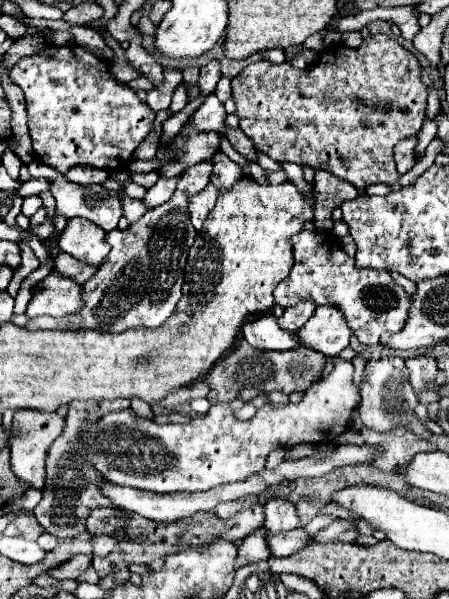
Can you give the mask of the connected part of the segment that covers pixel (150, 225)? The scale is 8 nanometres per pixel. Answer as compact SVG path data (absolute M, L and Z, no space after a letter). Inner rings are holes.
M210 161L188 167L170 201L150 209L144 219L128 225L128 229L106 233L106 241L112 247L110 257L98 273L82 285L84 307L78 315L62 319L34 317L24 325L24 329L96 329L104 333L120 333L134 327L160 327L180 301L188 251L196 239L196 229L188 221L188 199L208 185L210 173Z

